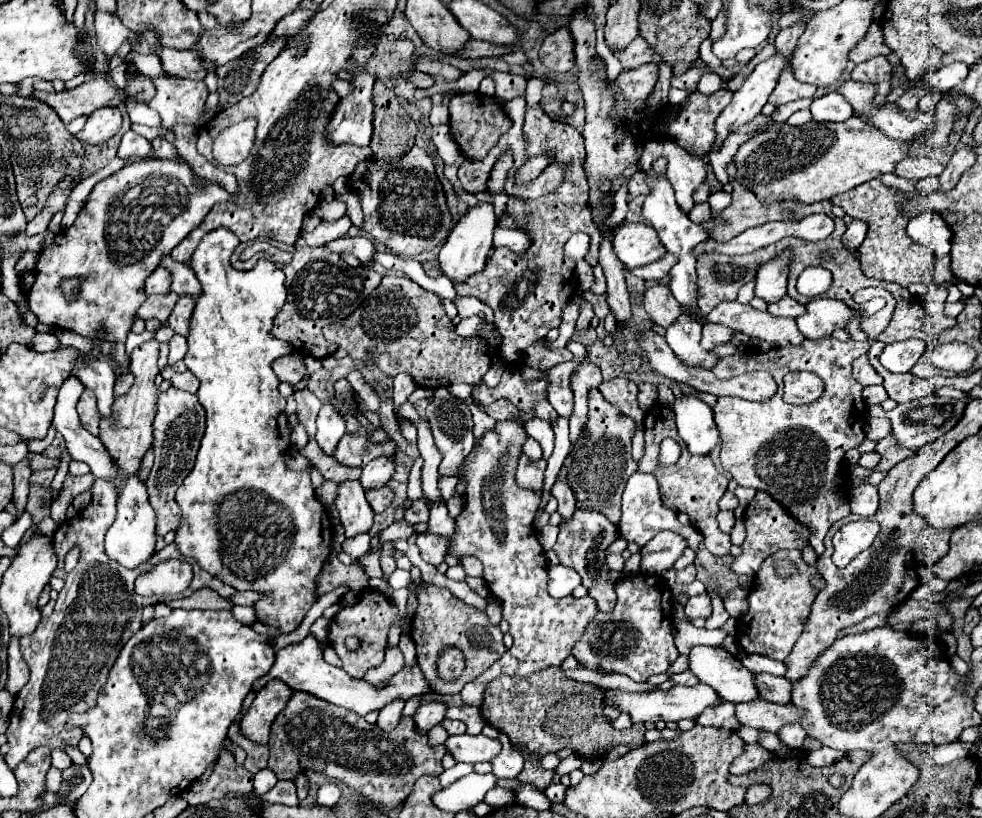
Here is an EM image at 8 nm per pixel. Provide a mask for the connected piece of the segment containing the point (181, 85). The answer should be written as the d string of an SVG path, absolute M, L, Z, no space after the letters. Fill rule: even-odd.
M174 75L154 77L156 95L148 101L152 109L156 109L162 117L164 127L172 125L194 125L204 109L204 101L208 97L204 81L180 79Z

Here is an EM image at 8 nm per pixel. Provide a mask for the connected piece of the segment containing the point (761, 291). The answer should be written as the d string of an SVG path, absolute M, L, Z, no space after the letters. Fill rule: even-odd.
M786 249L780 257L770 259L758 269L756 275L756 295L762 297L766 303L780 301L786 295L786 281L788 269L792 261L792 251Z

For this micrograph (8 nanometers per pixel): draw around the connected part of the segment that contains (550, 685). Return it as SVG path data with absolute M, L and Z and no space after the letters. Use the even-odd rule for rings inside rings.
M550 667L528 677L498 677L484 691L484 703L480 713L486 723L490 723L500 733L506 733L510 741L522 747L524 753L524 773L516 779L520 783L534 785L544 791L554 777L554 771L540 767L538 759L546 753L554 753L566 747L578 749L576 753L584 759L594 759L598 747L610 751L616 745L630 745L632 749L644 745L644 725L632 725L630 729L616 731L612 723L604 717L604 703L600 701L600 691L596 685L578 683L566 679L560 667ZM520 689L520 697L512 697Z

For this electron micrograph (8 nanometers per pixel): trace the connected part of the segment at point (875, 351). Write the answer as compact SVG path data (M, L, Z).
M874 343L870 349L868 349L868 359L870 359L870 365L876 369L876 373L884 379L884 389L888 391L890 399L894 399L896 403L906 403L906 401L914 401L914 399L920 399L920 397L926 397L926 395L932 395L934 387L926 381L926 379L920 379L912 373L904 373L904 375L896 375L896 373L890 373L886 371L878 357L882 353L884 345L882 343Z

